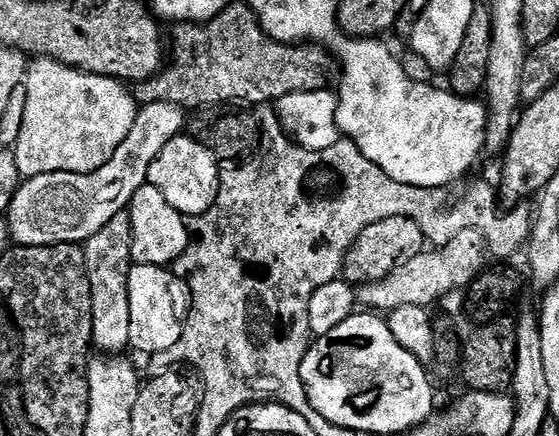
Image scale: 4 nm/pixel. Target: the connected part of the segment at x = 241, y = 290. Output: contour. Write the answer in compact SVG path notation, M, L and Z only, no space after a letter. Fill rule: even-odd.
M265 127L265 143L263 155L265 159L257 159L255 163L245 163L243 167L237 163L227 163L223 167L223 178L218 189L217 199L208 212L198 218L197 224L202 228L201 236L196 236L185 249L184 257L175 262L178 277L187 279L191 298L185 318L185 337L189 349L181 347L175 356L181 361L189 361L194 370L201 368L201 342L205 341L205 349L209 349L209 369L221 377L225 369L233 373L233 345L241 351L247 349L247 339L241 325L285 325L281 339L275 337L275 347L259 351L263 357L263 371L273 373L281 379L289 379L297 371L299 359L304 359L312 338L308 305L311 297L324 284L342 276L347 251L355 243L357 236L371 223L379 223L383 219L395 217L411 217L425 233L426 242L432 248L443 248L459 231L465 228L481 230L488 239L488 252L497 259L509 259L528 242L531 236L533 220L532 210L525 205L518 205L505 210L500 196L487 183L475 184L457 205L447 205L446 192L437 188L413 187L411 184L399 183L391 179L371 159L367 159L355 147L353 142L345 139L325 152L303 149L291 137L283 141L279 137L280 127ZM321 161L329 169L334 169L345 180L345 190L341 197L308 197L305 194L305 180L309 173L320 167Z

